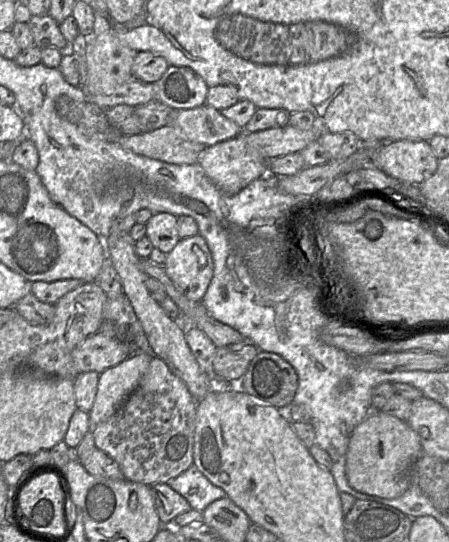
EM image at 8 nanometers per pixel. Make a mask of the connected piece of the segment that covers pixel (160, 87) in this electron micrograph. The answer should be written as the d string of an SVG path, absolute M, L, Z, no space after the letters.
M169 66L162 77L154 82L155 100L172 109L193 109L206 104L208 89L203 78L188 67Z

